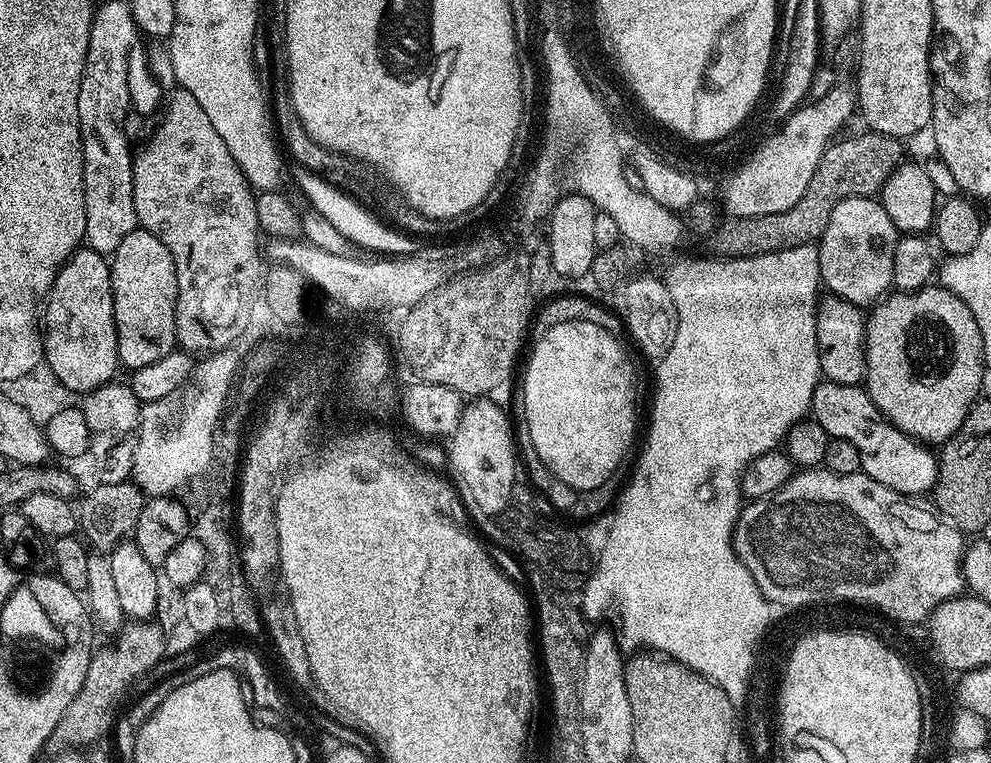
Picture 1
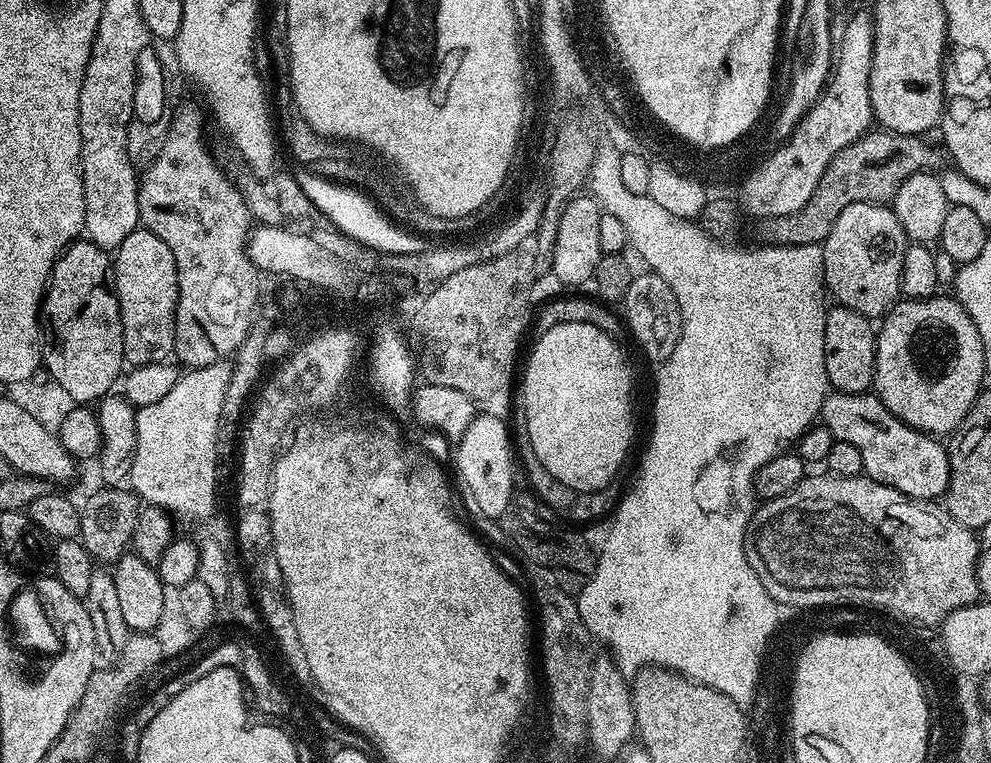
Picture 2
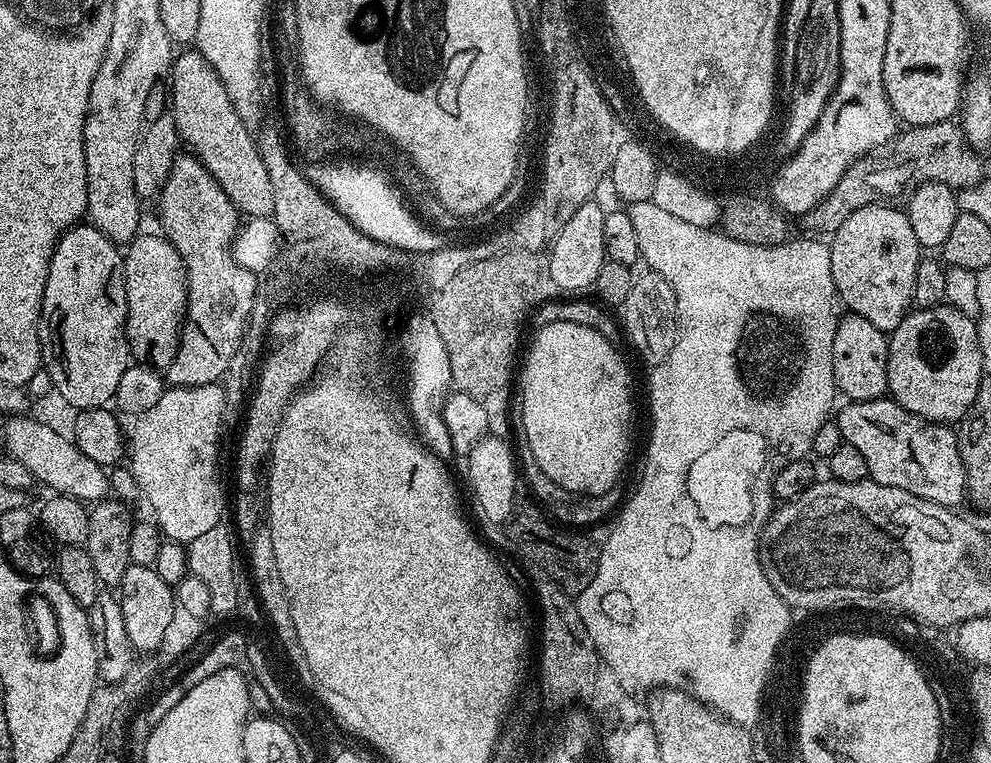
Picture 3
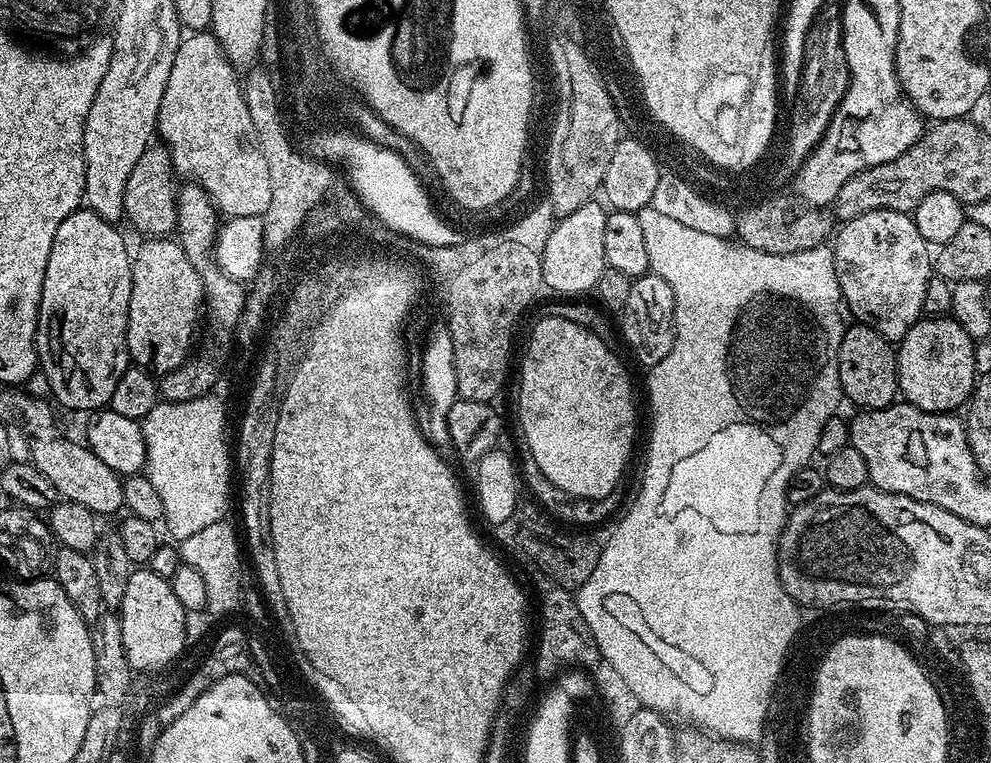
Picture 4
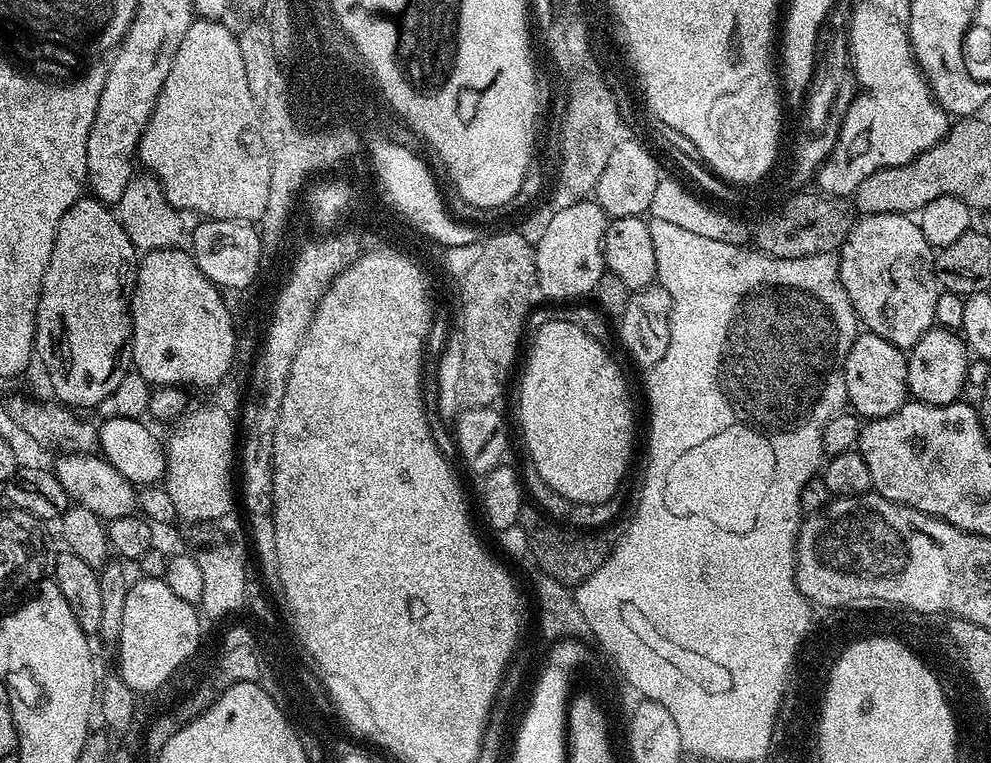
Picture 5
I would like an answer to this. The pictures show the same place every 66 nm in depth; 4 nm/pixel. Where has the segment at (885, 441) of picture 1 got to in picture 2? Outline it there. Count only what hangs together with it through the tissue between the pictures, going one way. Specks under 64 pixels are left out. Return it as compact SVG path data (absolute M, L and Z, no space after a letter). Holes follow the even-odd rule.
M829 391L822 402L819 419L830 430L833 440L850 442L850 446L858 449L858 454L862 454L863 475L874 482L882 482L921 502L939 501L947 492L950 478L947 447L937 437L902 423L882 406L876 395Z

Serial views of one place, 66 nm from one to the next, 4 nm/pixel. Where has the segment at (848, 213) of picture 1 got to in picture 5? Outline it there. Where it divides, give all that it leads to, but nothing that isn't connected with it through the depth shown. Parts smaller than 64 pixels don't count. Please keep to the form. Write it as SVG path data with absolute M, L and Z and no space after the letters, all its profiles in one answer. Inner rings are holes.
M861 215L853 223L848 237L838 251L840 281L856 311L856 319L867 331L886 338L896 348L911 350L936 324L934 306L938 295L934 249L922 238L919 223L911 215Z

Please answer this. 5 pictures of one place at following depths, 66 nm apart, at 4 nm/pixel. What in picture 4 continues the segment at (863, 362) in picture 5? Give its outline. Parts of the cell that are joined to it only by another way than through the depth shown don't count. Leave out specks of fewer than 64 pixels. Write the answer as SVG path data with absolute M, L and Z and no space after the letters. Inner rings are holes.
M859 322L845 327L842 346L838 350L838 378L840 379L840 391L843 399L848 400L860 410L869 408L885 408L897 403L898 389L900 383L896 377L896 348L882 334L878 334L872 328L867 328L865 324Z

